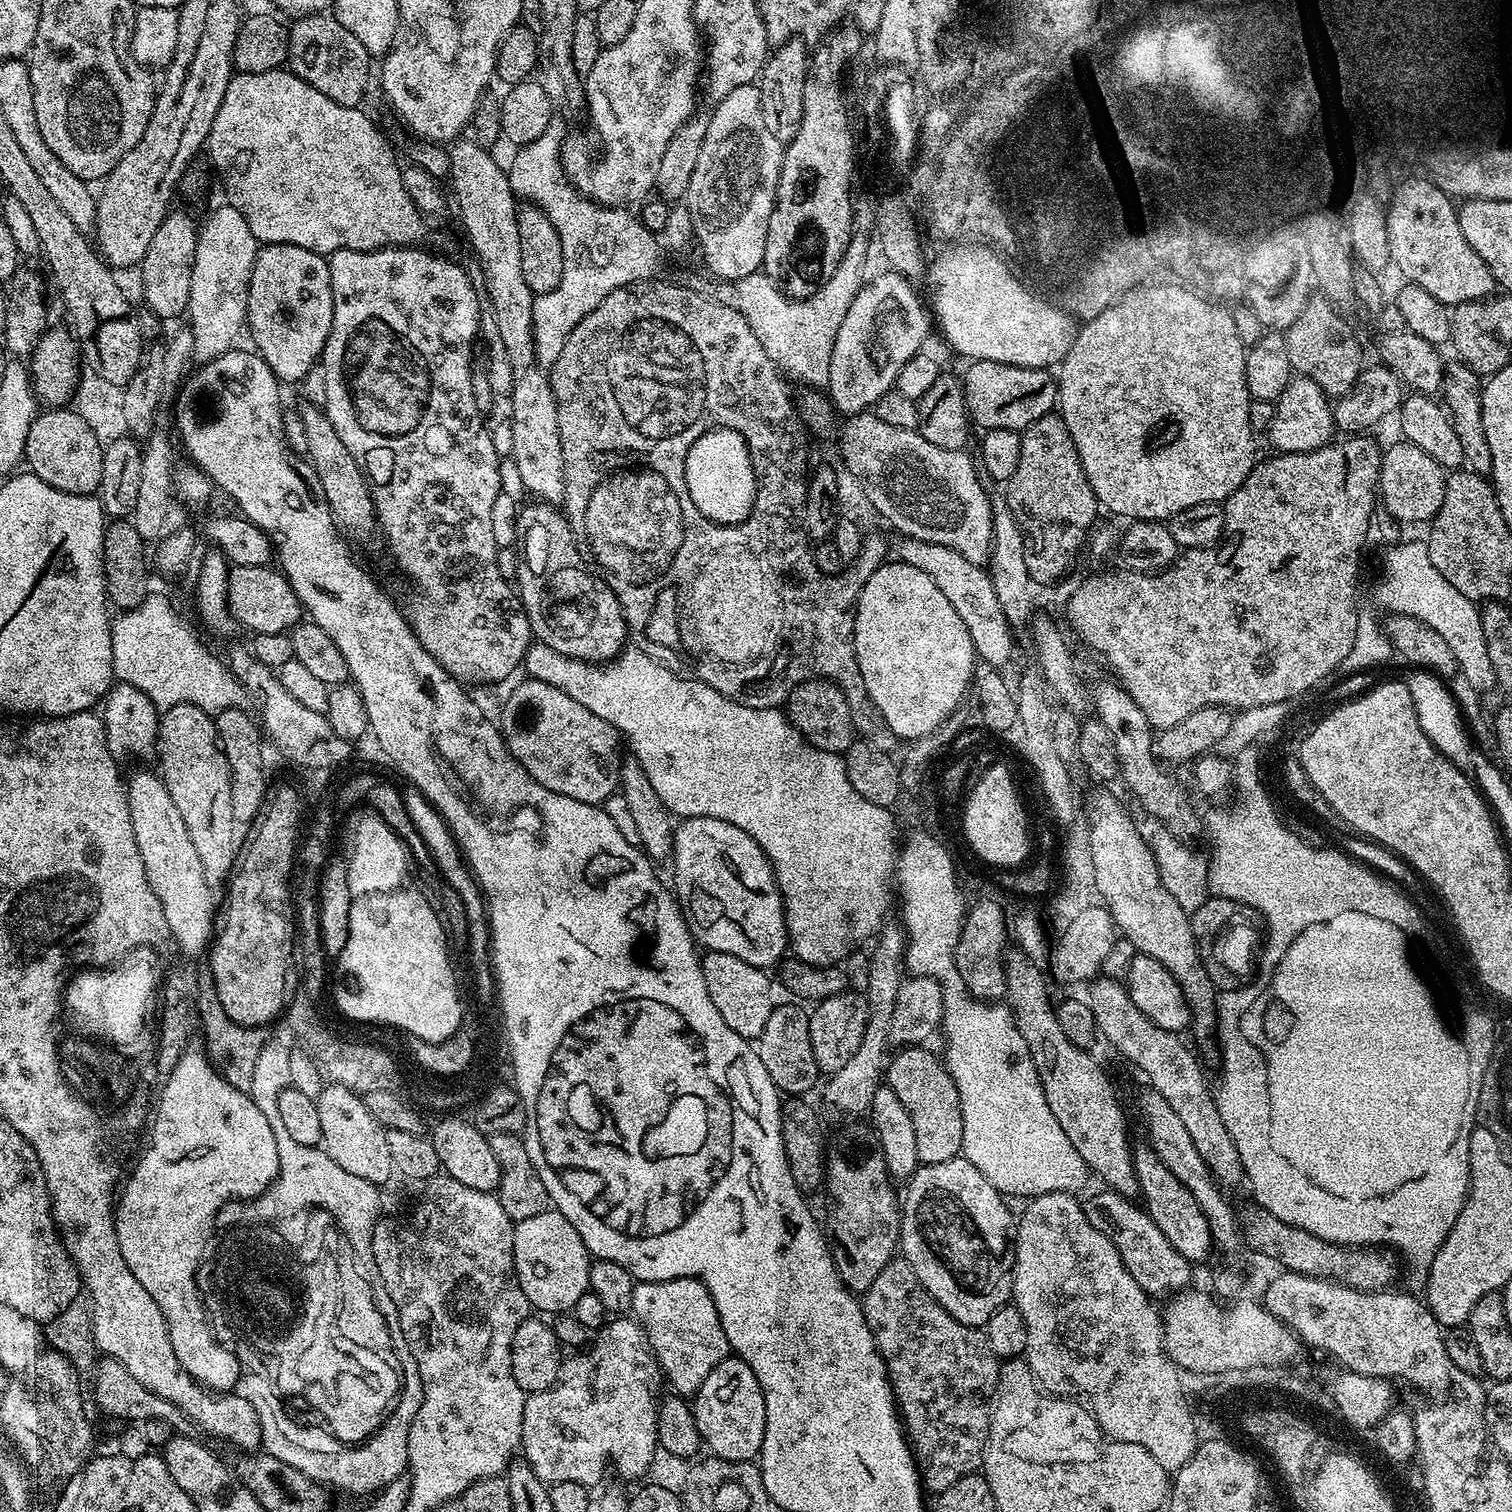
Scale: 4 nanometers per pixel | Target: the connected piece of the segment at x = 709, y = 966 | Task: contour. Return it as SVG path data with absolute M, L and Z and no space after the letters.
M708 952L700 961L700 969L706 990L710 990L710 1002L714 1002L718 1014L722 1014L722 1022L726 1022L726 1026L730 1026L730 1030L743 1040L759 1041L773 1009L770 1002L773 977L763 968L755 968L742 958L734 958L734 954L721 952Z

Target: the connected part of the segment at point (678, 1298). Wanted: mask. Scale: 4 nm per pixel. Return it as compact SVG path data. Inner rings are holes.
M693 1276L674 1278L673 1280L642 1280L634 1286L631 1315L644 1330L665 1381L672 1383L671 1391L681 1398L695 1397L696 1392L706 1382L706 1374L718 1366L730 1354L726 1330L722 1330L722 1322L718 1318L718 1310L714 1306L714 1298L710 1290Z

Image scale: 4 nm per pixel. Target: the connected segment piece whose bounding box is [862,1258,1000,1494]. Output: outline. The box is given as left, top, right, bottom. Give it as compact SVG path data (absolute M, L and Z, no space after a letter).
M893 1258L882 1270L882 1274L878 1274L878 1278L874 1278L870 1290L863 1293L862 1307L866 1322L874 1334L876 1348L880 1351L880 1357L884 1359L884 1365L888 1371L888 1381L892 1383L892 1395L896 1397L896 1407L902 1417L908 1443L918 1461L918 1471L922 1477L923 1487L932 1494L945 1492L947 1488L954 1486L954 1482L958 1482L958 1478L973 1475L984 1463L984 1447L988 1444L988 1427L992 1421L992 1401L996 1394L996 1383L1000 1377L1000 1364L993 1350L990 1348L990 1342L987 1341L987 1334L980 1328L971 1328L955 1320L924 1289L922 1282L918 1282L918 1274L914 1274L914 1270L908 1265L908 1261L903 1258Z

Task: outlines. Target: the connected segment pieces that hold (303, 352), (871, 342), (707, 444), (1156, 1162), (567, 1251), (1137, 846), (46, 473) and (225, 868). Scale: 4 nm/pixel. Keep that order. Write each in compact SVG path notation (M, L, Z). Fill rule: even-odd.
M266 244L256 253L250 274L247 327L252 327L255 351L267 362L277 380L285 385L303 381L306 373L317 367L323 357L326 338L330 334L334 298L328 261L319 252L311 252L293 244Z
M884 270L881 276L859 287L838 336L834 340L833 354L830 356L829 380L826 387L835 411L844 412L845 417L855 416L871 409L882 398L882 394L893 391L902 366L917 352L925 347L924 339L928 336L928 312L920 301L918 293L912 289L913 282L907 275L900 275L891 270Z
M716 427L703 431L687 452L684 462L687 492L699 512L715 524L740 524L754 506L756 482L749 448L734 429Z
M1133 1147L1132 1161L1136 1171L1136 1182L1142 1196L1144 1192L1143 1207L1154 1222L1154 1226L1158 1226L1162 1234L1166 1234L1166 1242L1170 1242L1170 1246L1174 1246L1174 1250L1178 1250L1178 1254L1182 1254L1182 1258L1190 1262L1206 1259L1212 1250L1214 1251L1214 1243L1210 1223L1198 1208L1194 1195L1162 1164L1161 1158L1158 1158L1153 1148Z
M549 1210L542 1214L534 1214L534 1218L526 1218L516 1224L514 1230L514 1266L516 1267L516 1277L526 1294L529 1305L536 1308L537 1313L548 1314L544 1312L556 1312L555 1314L564 1314L572 1308L580 1299L584 1292L589 1291L588 1279L590 1278L590 1266L593 1257L590 1255L588 1247L582 1242L578 1230L570 1226L566 1217L558 1211Z
M1100 792L1093 798L1086 815L1090 846L1093 847L1096 891L1103 907L1107 908L1116 923L1119 935L1130 941L1139 955L1162 962L1162 966L1174 974L1192 1011L1190 1032L1200 1040L1207 1036L1215 1037L1218 989L1200 962L1200 951L1192 933L1189 913L1162 884L1149 841L1144 836L1140 837L1127 810L1108 792Z
M56 406L44 411L37 415L26 438L24 460L27 467L32 475L42 478L42 482L63 492L79 496L95 493L102 482L105 445L95 437L90 426L71 407Z
M178 704L166 709L160 717L158 737L159 775L164 781L182 822L192 835L194 850L202 858L202 870L206 874L206 886L220 890L234 871L238 854L234 850L235 836L225 834L222 829L234 818L234 805L230 803L230 766L224 750L216 738L216 722L209 713L190 704Z

